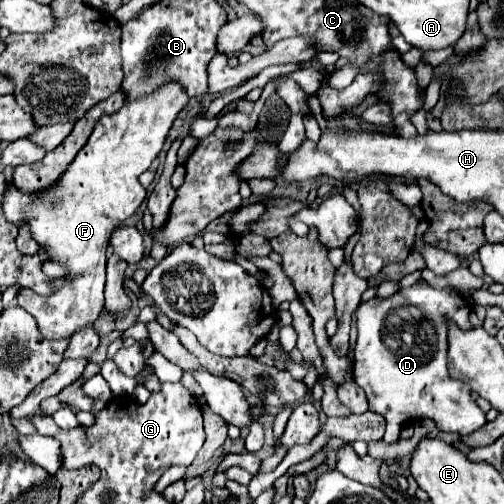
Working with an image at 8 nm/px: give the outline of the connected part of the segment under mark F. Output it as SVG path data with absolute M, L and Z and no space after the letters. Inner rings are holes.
M178 84L162 86L142 100L128 102L114 116L102 116L96 122L92 136L54 186L34 194L20 192L14 184L6 188L2 200L6 220L16 228L26 226L48 260L66 266L70 272L64 284L42 302L34 302L36 292L18 292L18 306L36 318L44 338L70 338L78 328L86 328L86 324L96 322L100 316L104 308L108 238L146 198L138 176L150 168L152 160L162 150L166 134L186 102L188 96Z

